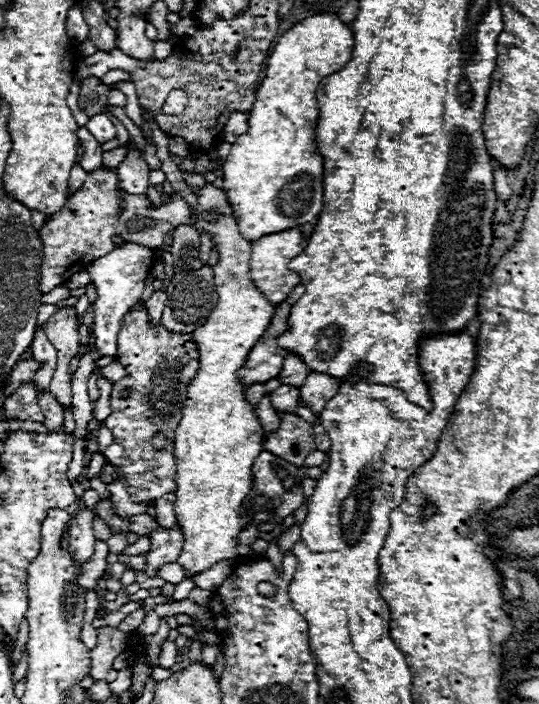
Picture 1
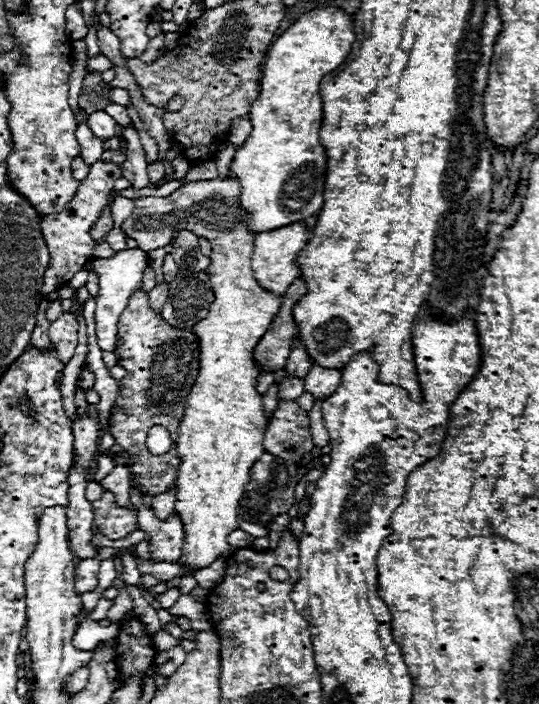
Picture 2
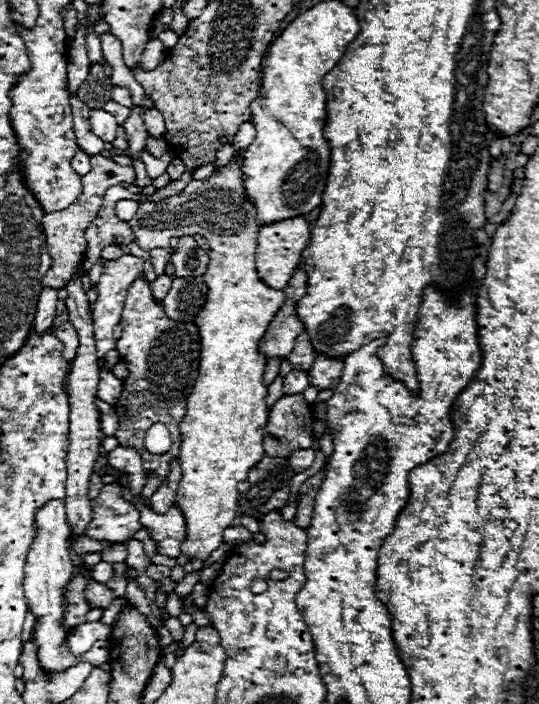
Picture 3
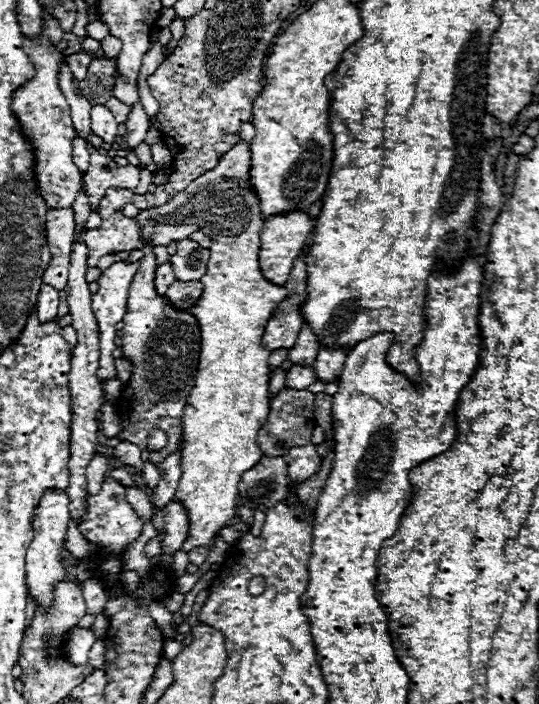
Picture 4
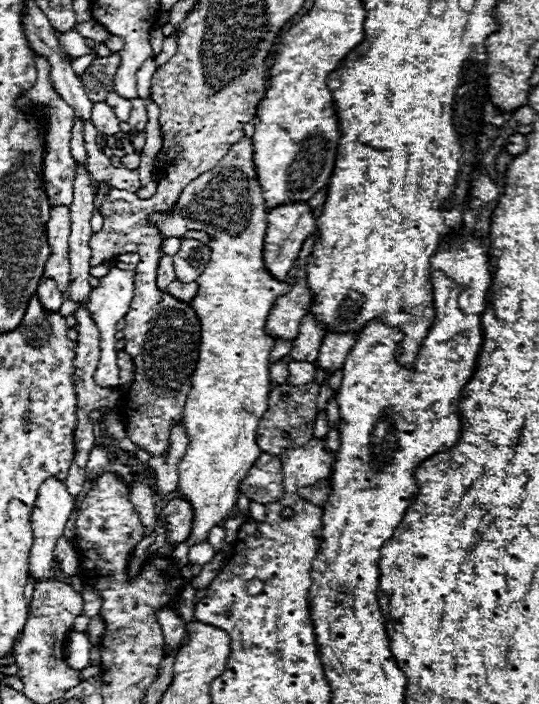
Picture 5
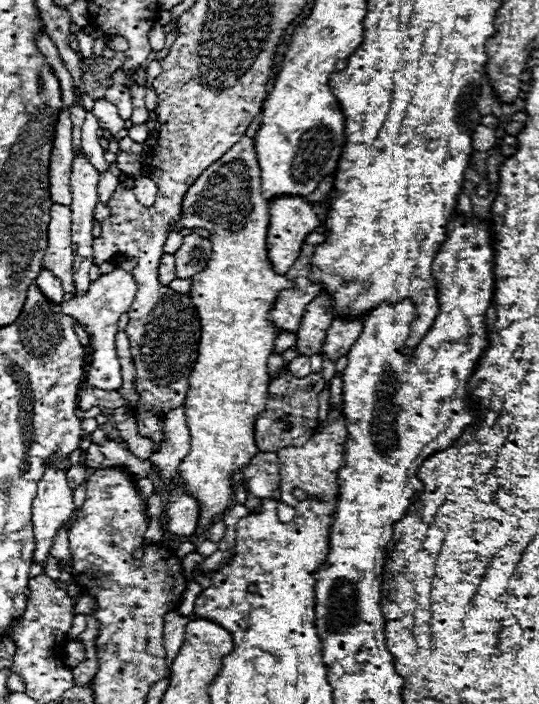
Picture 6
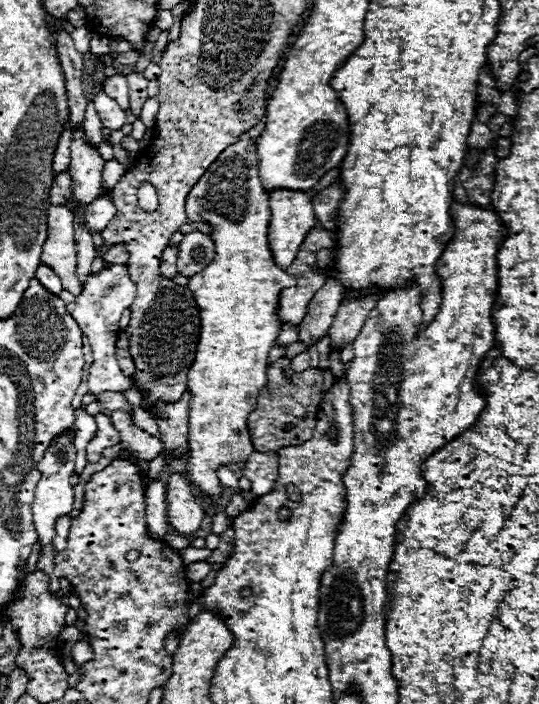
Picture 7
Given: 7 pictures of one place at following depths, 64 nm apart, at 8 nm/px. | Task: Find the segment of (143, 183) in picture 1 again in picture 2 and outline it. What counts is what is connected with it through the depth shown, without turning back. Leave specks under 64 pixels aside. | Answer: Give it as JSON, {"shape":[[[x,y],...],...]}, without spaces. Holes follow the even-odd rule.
{"shape":[[[130,124],[130,126],[124,128],[124,140],[126,140],[126,162],[122,164],[124,178],[130,180],[130,184],[134,188],[146,188],[146,186],[150,186],[146,154],[142,150],[140,136],[138,136],[138,130],[134,128],[134,124]]]}

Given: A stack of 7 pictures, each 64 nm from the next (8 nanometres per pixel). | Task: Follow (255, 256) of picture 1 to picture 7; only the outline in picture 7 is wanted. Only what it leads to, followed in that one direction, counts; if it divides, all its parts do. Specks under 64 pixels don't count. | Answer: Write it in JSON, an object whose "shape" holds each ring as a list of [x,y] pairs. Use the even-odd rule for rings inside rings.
{"shape":[[[272,190],[269,198],[270,204],[270,224],[268,227],[268,241],[276,264],[282,268],[288,268],[292,260],[296,258],[296,252],[306,238],[308,230],[316,226],[316,216],[312,210],[312,200],[306,192],[300,190]]]}

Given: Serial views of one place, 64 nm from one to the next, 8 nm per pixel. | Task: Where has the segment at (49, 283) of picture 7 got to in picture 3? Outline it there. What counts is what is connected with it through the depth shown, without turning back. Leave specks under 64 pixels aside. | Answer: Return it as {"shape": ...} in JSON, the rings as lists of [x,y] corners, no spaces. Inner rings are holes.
{"shape":[[[42,288],[38,298],[38,308],[36,308],[36,318],[34,318],[34,326],[38,332],[44,332],[52,326],[56,318],[56,302],[58,302],[56,290]]]}

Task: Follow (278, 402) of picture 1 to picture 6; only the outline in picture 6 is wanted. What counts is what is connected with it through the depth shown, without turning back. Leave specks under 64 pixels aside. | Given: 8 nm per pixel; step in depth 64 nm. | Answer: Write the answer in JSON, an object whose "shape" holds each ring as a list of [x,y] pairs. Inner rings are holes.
{"shape":[[[296,356],[292,362],[288,362],[288,370],[294,374],[294,376],[306,376],[312,372],[310,368],[310,358],[308,356]]]}

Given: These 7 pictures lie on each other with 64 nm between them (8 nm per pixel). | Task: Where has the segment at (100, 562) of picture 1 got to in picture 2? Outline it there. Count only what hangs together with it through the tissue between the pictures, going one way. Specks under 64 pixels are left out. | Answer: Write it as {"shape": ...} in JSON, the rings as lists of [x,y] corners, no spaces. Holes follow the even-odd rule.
{"shape":[[[82,560],[76,568],[76,592],[84,594],[98,586],[98,560]]]}

